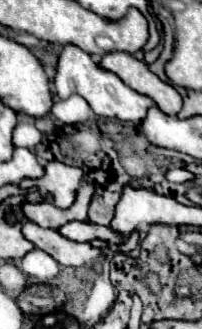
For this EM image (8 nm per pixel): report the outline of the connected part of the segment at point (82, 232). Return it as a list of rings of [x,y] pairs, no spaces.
[[[71,221],[67,225],[63,225],[59,229],[59,233],[71,241],[79,241],[79,243],[91,243],[95,239],[109,243],[109,249],[117,251],[119,245],[123,243],[123,237],[119,233],[113,233],[113,229],[109,227],[99,227],[93,223],[81,223],[81,221]]]

